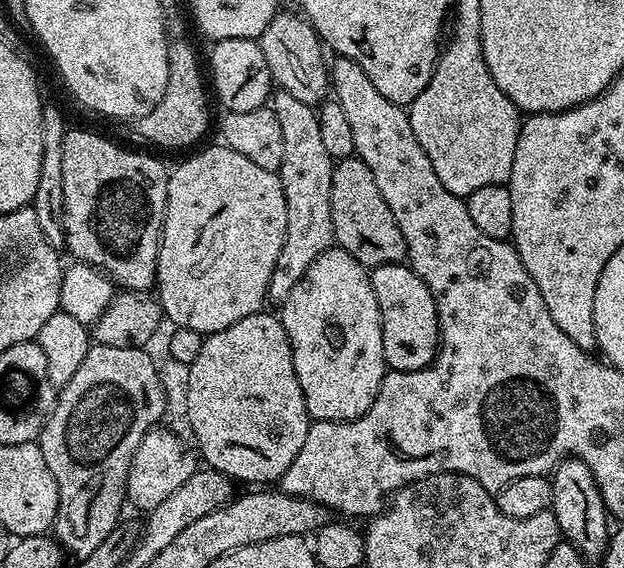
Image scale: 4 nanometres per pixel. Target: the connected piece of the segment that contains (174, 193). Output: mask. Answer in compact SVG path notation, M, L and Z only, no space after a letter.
M226 146L218 147L207 148L204 152L189 157L184 164L170 169L167 177L167 215L163 217L163 238L159 241L159 261L155 271L157 299L164 317L168 321L172 320L175 328L188 328L204 334L225 330L233 326L233 322L241 322L241 318L249 318L249 314L264 307L269 290L269 278L273 278L273 266L277 266L277 254L281 254L281 246L287 237L287 207L278 172L261 170L261 166L249 162L249 158L237 154L237 150Z

